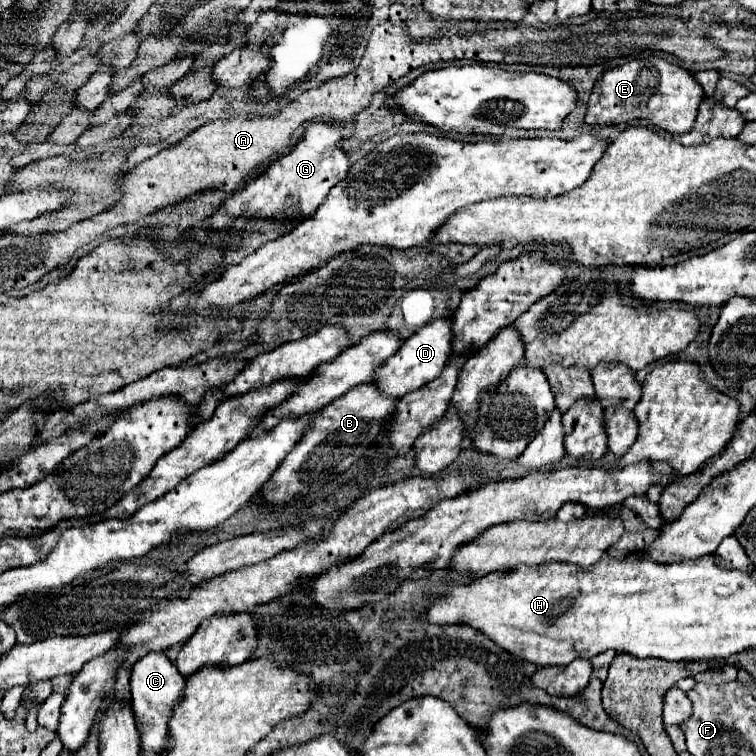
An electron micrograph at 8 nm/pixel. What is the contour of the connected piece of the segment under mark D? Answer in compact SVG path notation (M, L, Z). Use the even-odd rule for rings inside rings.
M437 318L429 324L421 326L411 338L407 338L397 354L393 354L381 368L381 372L375 374L375 384L389 396L401 398L407 392L413 392L421 386L425 386L429 380L437 378L439 372L445 368L451 348L453 348L453 320L451 318Z

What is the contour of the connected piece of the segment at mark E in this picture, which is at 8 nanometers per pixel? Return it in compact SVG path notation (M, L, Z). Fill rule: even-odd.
M635 58L619 68L607 70L593 86L585 122L587 124L621 124L649 118L651 124L671 132L683 134L693 128L697 108L703 102L705 94L695 76L663 58Z

